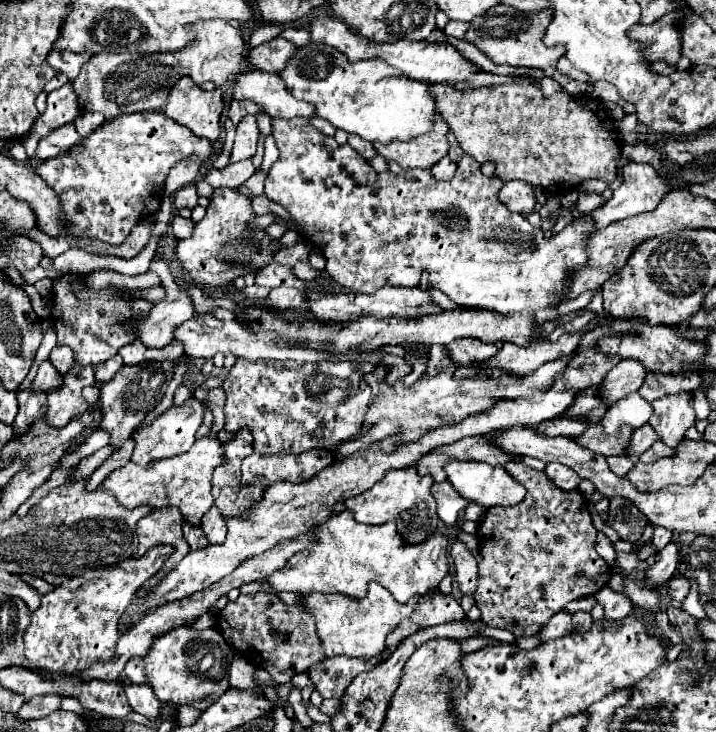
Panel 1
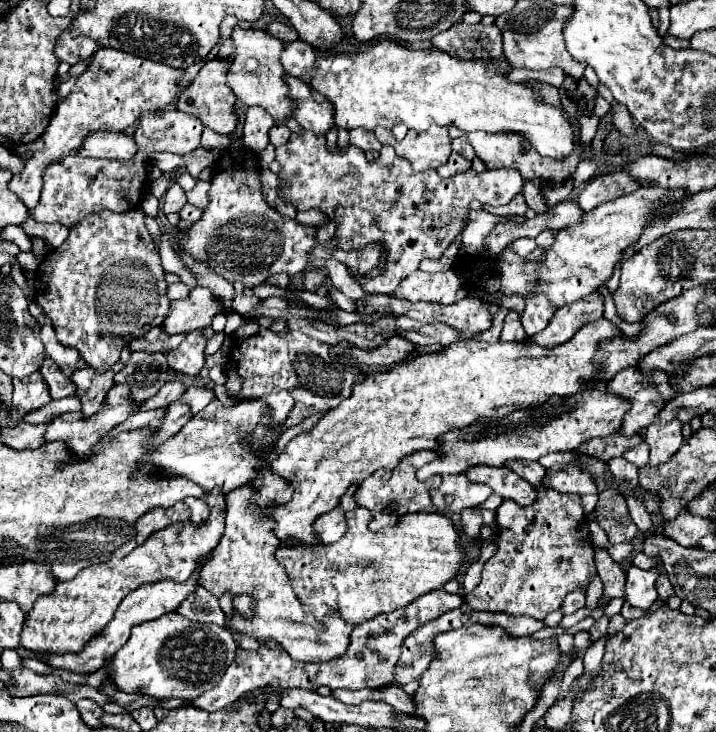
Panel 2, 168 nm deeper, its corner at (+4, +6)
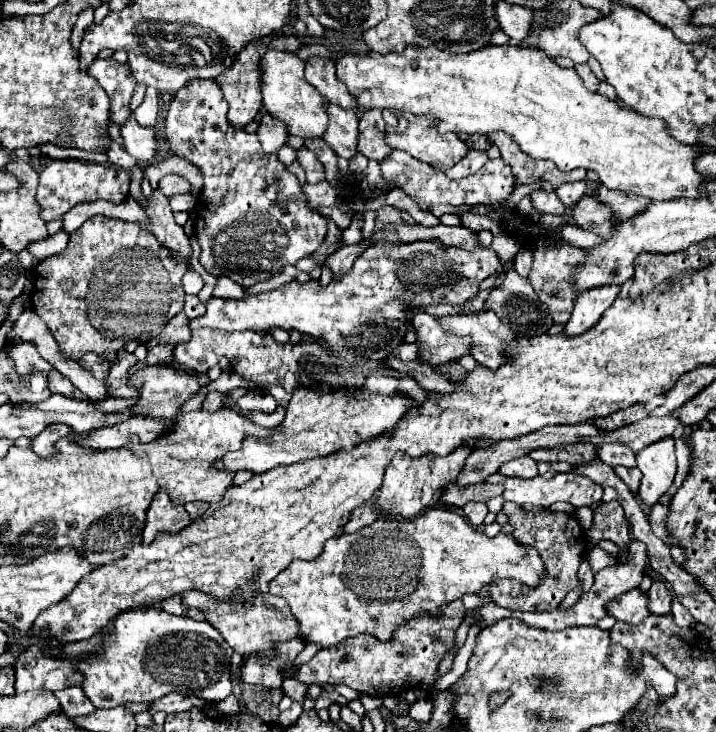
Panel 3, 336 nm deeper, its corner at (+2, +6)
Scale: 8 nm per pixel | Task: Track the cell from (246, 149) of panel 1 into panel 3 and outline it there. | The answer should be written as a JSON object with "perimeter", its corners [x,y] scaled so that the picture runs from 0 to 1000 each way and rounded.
{"perimeter":[[[367,156],[362,175],[359,175],[359,189],[362,189],[367,205],[373,205],[373,210],[381,210],[398,197],[401,175],[395,167],[384,164],[378,156]]]}

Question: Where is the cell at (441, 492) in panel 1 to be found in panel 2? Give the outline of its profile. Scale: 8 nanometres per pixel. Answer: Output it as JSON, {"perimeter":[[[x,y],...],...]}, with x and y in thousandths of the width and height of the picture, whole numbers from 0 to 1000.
{"perimeter":[[[649,648],[619,650],[619,658],[610,669],[602,669],[602,683],[608,694],[619,702],[635,702],[658,691],[675,689],[689,669],[677,661],[661,661]]]}

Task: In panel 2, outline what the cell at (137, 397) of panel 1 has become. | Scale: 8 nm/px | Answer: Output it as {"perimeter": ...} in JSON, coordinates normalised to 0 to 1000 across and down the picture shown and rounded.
{"perimeter":[[[186,481],[180,497],[161,511],[161,522],[177,522],[183,527],[183,544],[189,549],[200,549],[222,536],[222,530],[233,522],[233,481]]]}

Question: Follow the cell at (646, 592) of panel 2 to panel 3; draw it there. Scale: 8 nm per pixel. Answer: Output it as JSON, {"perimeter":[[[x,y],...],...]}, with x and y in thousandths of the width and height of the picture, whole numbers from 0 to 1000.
{"perimeter":[[[887,803],[884,809],[876,809],[865,820],[853,822],[848,833],[862,847],[881,850],[881,852],[892,852],[904,842],[909,842],[909,836],[904,833],[904,809],[898,809],[892,803]]]}

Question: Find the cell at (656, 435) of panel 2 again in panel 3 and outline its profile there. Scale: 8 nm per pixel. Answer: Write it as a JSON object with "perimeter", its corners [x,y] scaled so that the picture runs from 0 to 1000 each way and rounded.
{"perimeter":[[[926,598],[890,617],[890,639],[898,645],[892,680],[901,689],[912,691],[934,669],[946,645],[943,601]]]}

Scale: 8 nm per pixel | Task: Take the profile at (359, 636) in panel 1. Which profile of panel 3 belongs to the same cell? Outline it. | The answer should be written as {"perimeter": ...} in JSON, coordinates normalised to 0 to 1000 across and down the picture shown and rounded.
{"perimeter":[[[267,806],[256,811],[258,828],[275,828],[289,836],[289,850],[295,850],[317,874],[317,880],[337,896],[351,891],[362,891],[370,885],[384,885],[392,877],[418,869],[418,850],[406,839],[401,822],[381,811],[356,811],[351,822],[300,822],[300,817],[289,817],[289,811],[278,811],[278,806]]]}

